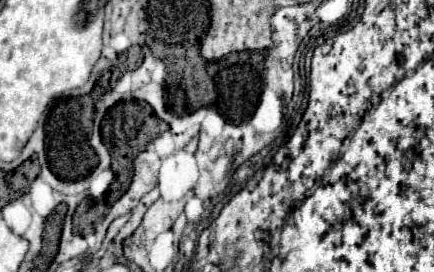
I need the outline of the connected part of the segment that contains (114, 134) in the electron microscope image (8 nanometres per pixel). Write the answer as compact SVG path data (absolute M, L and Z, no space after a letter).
M124 100L124 102L118 102L116 106L112 106L108 110L108 114L104 116L102 120L102 140L104 140L104 146L110 150L112 154L112 170L116 174L110 190L108 190L108 202L116 202L130 186L132 182L132 176L134 176L134 166L130 160L134 160L144 148L146 144L150 142L148 138L152 136L160 136L168 126L154 116L152 108L146 104L146 102L140 102L140 100Z

